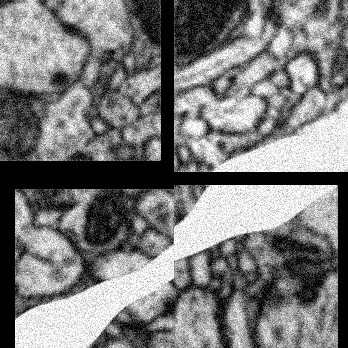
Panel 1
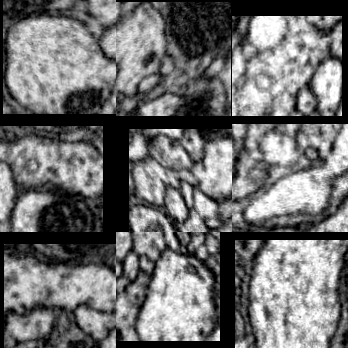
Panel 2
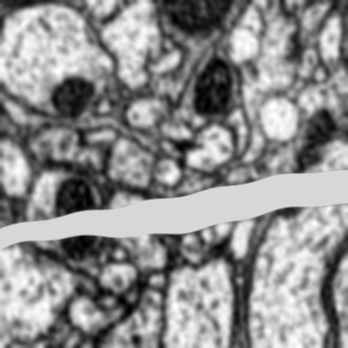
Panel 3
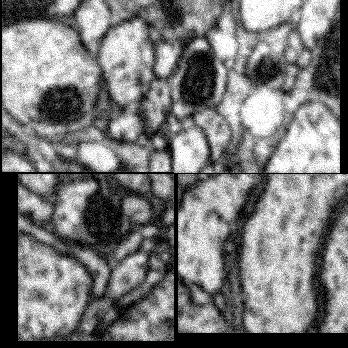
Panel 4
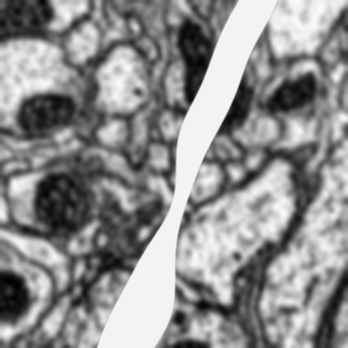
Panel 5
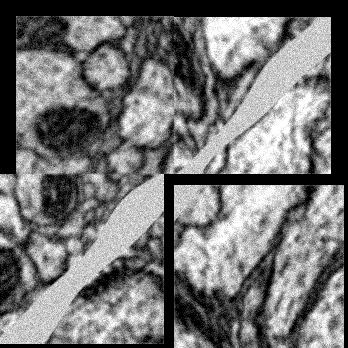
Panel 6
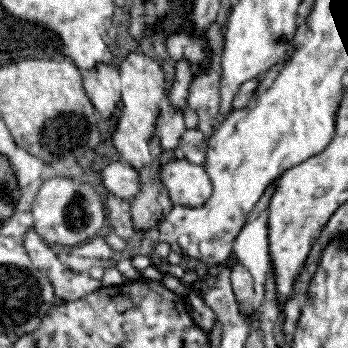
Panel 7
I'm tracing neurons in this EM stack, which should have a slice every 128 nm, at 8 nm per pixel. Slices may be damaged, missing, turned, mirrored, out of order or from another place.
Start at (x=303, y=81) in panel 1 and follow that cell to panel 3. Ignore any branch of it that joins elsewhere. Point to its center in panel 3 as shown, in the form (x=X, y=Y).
(x=330, y=42)

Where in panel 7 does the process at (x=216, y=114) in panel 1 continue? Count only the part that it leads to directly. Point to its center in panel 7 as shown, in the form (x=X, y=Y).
(x=184, y=183)

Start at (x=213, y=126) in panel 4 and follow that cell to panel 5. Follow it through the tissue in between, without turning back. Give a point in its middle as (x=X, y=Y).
(x=227, y=151)

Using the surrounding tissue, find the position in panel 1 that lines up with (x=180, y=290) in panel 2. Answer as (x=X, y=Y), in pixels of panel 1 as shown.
(x=203, y=312)

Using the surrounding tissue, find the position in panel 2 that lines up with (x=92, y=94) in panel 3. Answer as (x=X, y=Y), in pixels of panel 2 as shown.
(x=89, y=106)

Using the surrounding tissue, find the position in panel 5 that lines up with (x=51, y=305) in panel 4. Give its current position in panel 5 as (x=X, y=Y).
(x=20, y=305)

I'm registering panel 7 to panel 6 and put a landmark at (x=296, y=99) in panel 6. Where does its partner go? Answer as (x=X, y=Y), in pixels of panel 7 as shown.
(x=302, y=59)

